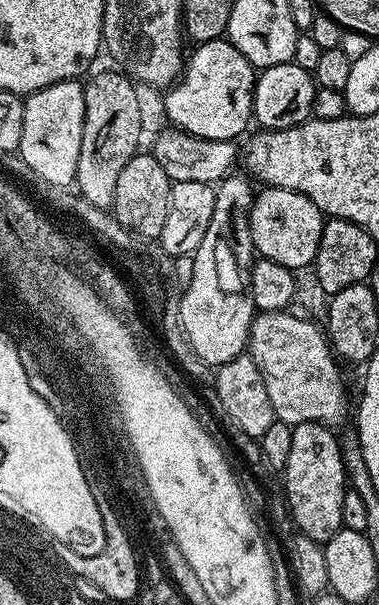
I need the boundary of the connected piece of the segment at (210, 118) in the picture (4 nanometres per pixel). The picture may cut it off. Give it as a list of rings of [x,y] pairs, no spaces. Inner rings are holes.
[[[227,39],[202,41],[194,49],[197,50],[194,53],[192,50],[188,54],[179,80],[164,94],[166,95],[165,113],[170,121],[168,124],[176,127],[180,132],[190,133],[192,137],[223,139],[224,141],[240,138],[240,133],[251,125],[255,66]]]

